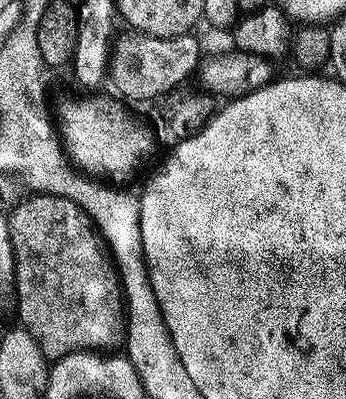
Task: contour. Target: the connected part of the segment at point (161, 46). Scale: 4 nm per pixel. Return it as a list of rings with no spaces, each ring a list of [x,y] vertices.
[[[132,30],[126,33],[126,36],[118,35],[112,41],[107,69],[108,79],[113,79],[118,97],[126,101],[157,100],[160,96],[167,95],[172,88],[179,87],[192,72],[194,75],[198,71],[203,53],[200,42],[195,38],[196,35],[163,39],[144,36],[142,32]]]

